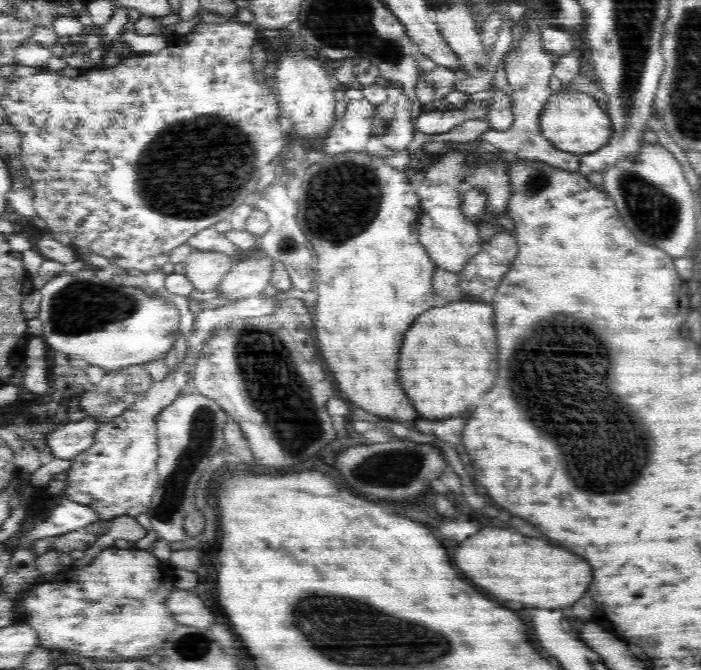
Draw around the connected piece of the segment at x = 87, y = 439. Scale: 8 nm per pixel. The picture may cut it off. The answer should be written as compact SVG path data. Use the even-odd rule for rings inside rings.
M86 417L77 422L65 423L49 433L46 444L58 460L72 459L73 456L88 450L94 444L94 434L100 426L95 418Z

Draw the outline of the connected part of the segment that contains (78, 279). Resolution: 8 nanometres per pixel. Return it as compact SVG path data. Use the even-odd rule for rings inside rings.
M91 266L80 272L64 272L53 277L39 289L41 294L40 314L42 338L48 351L63 352L67 358L82 365L99 366L107 373L116 372L125 366L144 365L165 358L172 348L175 334L180 333L180 313L172 301L162 296L148 296L137 286L126 286L116 280L101 283Z

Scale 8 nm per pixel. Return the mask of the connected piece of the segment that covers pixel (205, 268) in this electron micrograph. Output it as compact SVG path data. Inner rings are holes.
M194 250L185 260L185 275L192 282L195 290L212 291L231 269L234 260L232 256L222 252Z

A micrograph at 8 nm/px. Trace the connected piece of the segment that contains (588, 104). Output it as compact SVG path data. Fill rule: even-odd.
M564 88L554 92L540 114L541 133L557 149L577 155L585 155L600 150L611 137L611 118L604 106L596 99L574 91L564 91Z

